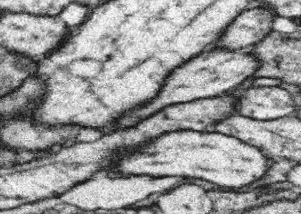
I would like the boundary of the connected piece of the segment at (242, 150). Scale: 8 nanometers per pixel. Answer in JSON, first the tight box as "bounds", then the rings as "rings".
{"bounds":[118,131,269,187],"rings":[[[170,131],[154,141],[146,143],[142,149],[130,151],[120,157],[118,171],[126,175],[150,175],[150,177],[198,177],[212,181],[220,187],[246,187],[260,179],[269,169],[266,155],[258,147],[244,143],[234,136],[202,131]]]}

